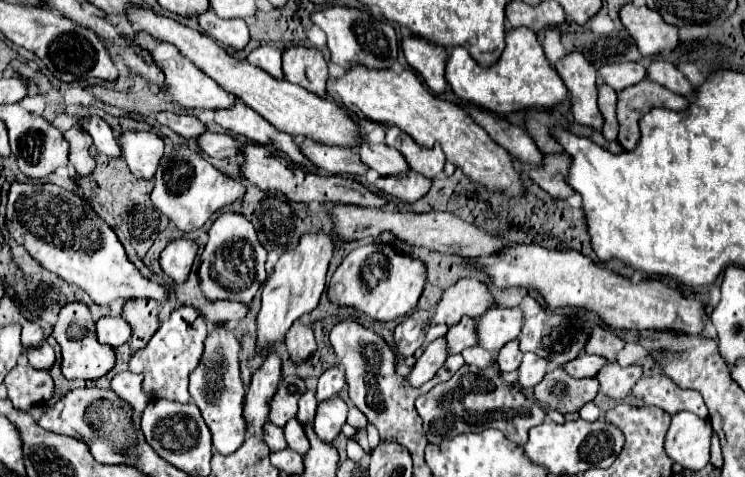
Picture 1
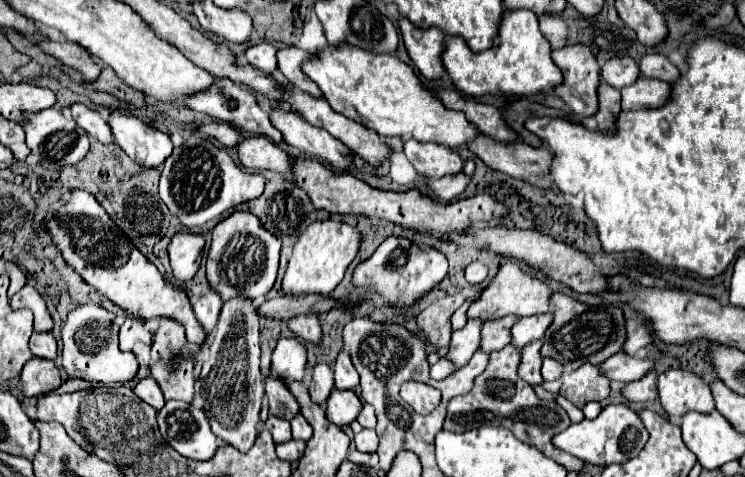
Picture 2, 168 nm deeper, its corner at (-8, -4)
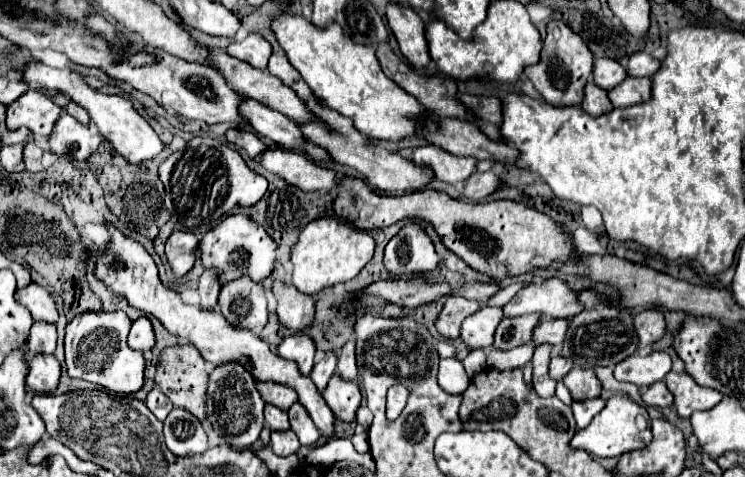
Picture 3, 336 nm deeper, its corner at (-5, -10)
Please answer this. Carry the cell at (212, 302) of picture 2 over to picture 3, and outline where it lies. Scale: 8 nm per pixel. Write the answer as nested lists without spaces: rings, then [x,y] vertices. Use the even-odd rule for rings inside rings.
[[[204,270],[198,282],[198,294],[200,294],[200,306],[202,308],[212,308],[212,304],[218,302],[220,294],[220,282],[218,282],[218,270]]]

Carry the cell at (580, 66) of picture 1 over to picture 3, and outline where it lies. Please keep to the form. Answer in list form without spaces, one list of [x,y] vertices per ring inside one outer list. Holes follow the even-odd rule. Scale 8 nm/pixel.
[[[550,20],[546,26],[546,38],[542,42],[540,62],[524,70],[526,78],[532,80],[540,96],[552,106],[580,106],[584,86],[592,74],[592,52],[588,44],[572,32],[562,20]]]

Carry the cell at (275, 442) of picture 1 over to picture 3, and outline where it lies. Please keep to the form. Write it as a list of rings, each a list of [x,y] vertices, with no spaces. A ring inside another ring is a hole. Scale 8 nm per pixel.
[[[266,404],[264,408],[264,416],[266,416],[266,424],[272,428],[272,430],[288,430],[288,412],[276,408],[276,406],[270,406]]]

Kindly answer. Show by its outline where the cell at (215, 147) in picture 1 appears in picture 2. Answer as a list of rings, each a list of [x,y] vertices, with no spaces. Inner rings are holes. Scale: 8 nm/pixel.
[[[263,136],[243,138],[237,144],[237,156],[239,162],[249,170],[275,170],[287,174],[291,168],[291,158]]]

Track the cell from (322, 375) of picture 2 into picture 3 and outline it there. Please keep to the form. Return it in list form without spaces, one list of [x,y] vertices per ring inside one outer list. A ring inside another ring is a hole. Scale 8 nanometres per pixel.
[[[326,352],[326,356],[324,356],[320,362],[314,364],[310,378],[312,378],[312,382],[316,384],[316,388],[318,388],[320,392],[326,388],[330,376],[334,374],[334,370],[336,370],[336,362],[338,362],[336,354],[334,354],[334,352]]]

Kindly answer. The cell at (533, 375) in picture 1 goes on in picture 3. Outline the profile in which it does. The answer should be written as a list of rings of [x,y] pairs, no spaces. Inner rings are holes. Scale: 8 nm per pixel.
[[[554,356],[550,362],[550,376],[554,380],[562,380],[564,374],[568,374],[572,370],[572,362],[570,358],[562,358],[562,356]]]

